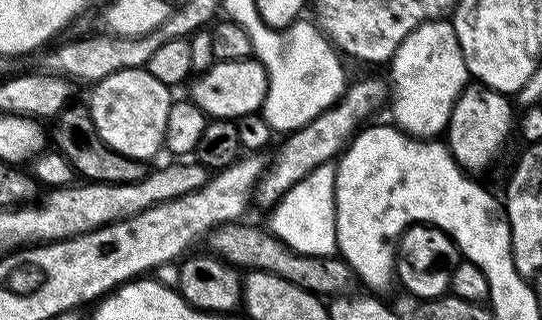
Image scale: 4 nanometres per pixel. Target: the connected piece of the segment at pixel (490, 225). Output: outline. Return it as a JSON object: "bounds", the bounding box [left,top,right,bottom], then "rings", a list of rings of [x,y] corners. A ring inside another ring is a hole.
{"bounds":[335,124,512,266],"rings":[[[371,124],[366,128],[360,129],[337,162],[335,174],[335,244],[340,255],[349,254],[349,256],[353,256],[357,260],[357,264],[373,264],[371,256],[377,254],[377,250],[383,250],[383,244],[393,244],[393,238],[402,239],[405,231],[414,225],[429,225],[450,235],[459,249],[460,255],[466,261],[473,262],[478,266],[479,256],[487,256],[487,252],[489,252],[489,258],[491,258],[491,250],[497,252],[497,248],[499,248],[499,252],[501,252],[505,248],[505,244],[507,244],[507,248],[512,248],[511,229],[509,228],[504,203],[500,199],[498,201],[491,193],[471,180],[470,178],[472,177],[464,172],[464,169],[455,161],[451,151],[448,150],[448,147],[442,141],[439,143],[439,140],[420,140],[391,124],[388,124],[388,126],[375,125]]]}

